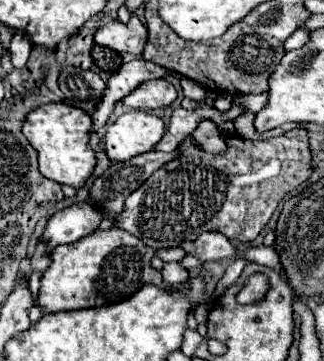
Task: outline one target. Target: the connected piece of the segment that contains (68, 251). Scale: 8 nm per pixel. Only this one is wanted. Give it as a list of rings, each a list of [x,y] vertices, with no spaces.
[[[116,227],[108,229],[96,229],[90,235],[82,237],[76,243],[66,243],[62,247],[56,247],[50,253],[50,265],[44,271],[40,279],[40,295],[38,295],[38,305],[44,307],[48,313],[56,311],[72,311],[72,309],[86,309],[86,307],[98,307],[98,305],[108,305],[116,303],[120,299],[130,297],[134,291],[138,291],[146,283],[162,283],[160,271],[156,271],[150,265],[150,259],[154,257],[154,249],[146,247],[138,237],[120,231]]]

